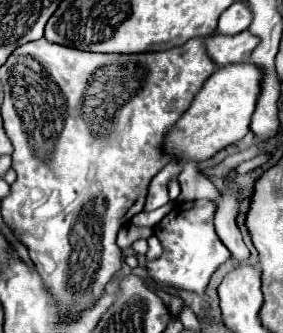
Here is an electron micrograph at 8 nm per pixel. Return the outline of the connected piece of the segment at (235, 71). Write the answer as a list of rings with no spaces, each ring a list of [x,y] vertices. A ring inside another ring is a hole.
[[[251,62],[217,68],[197,92],[191,108],[167,134],[165,150],[179,160],[207,160],[229,144],[239,142],[249,132],[249,122],[257,106],[257,96],[261,94],[261,84],[263,68],[255,68]]]

